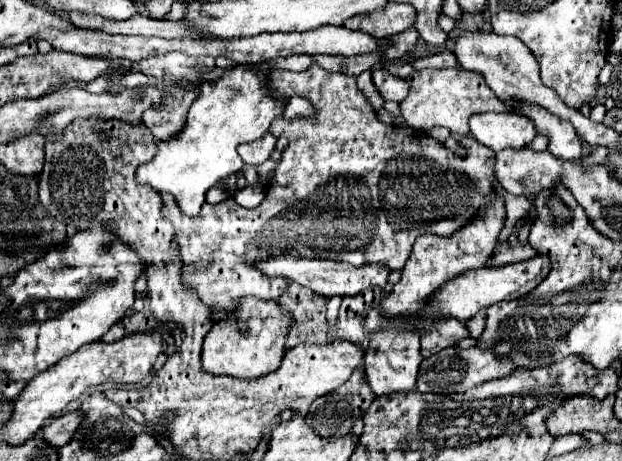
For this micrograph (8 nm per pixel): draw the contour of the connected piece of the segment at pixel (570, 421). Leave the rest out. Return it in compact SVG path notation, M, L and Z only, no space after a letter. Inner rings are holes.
M577 395L577 399L567 399L563 411L553 409L555 415L545 419L547 431L553 437L579 433L585 429L603 433L603 401L597 401L587 395ZM569 407L569 409L567 409Z

